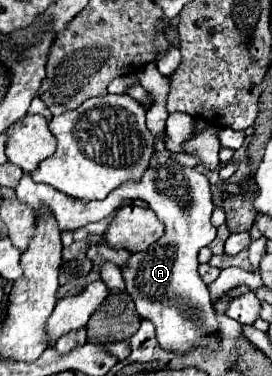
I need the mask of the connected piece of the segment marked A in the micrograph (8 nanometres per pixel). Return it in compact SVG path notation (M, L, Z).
M156 151L150 159L150 167L140 181L126 181L104 201L90 201L88 205L80 203L78 199L72 199L48 185L34 183L30 173L24 173L22 181L18 183L16 197L20 201L26 201L34 211L48 207L62 231L74 231L78 227L86 227L88 223L100 221L112 215L130 199L144 199L156 211L158 219L166 225L166 233L148 251L130 255L130 261L120 267L126 281L126 291L134 299L140 317L156 325L156 337L162 349L184 355L196 347L208 347L212 351L220 347L220 339L216 335L216 311L210 301L208 285L198 275L198 251L210 245L216 237L216 227L210 223L214 209L210 183L198 169L180 165L168 151Z

